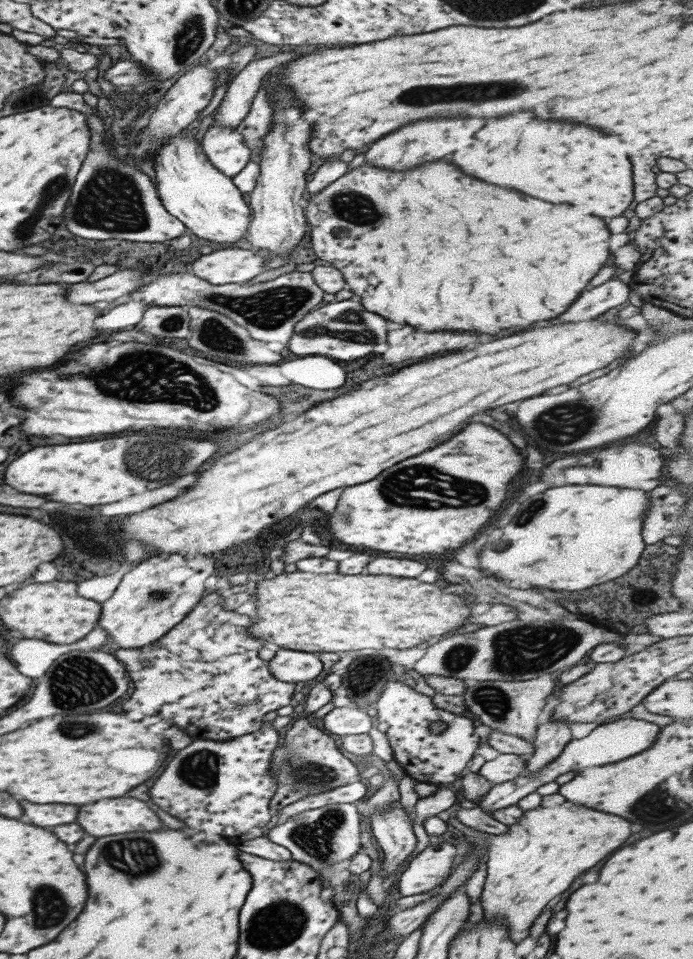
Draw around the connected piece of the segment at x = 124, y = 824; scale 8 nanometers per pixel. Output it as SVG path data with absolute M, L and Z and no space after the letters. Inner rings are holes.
M136 798L98 800L96 804L82 806L78 812L78 824L92 836L110 836L124 832L152 832L162 826L160 818Z

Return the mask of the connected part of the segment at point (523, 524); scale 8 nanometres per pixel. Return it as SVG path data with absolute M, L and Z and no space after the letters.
M570 484L560 488L550 488L546 492L534 494L524 500L514 514L510 526L502 530L500 536L500 552L492 558L492 544L482 548L478 554L478 564L482 572L497 580L512 580L524 586L538 586L556 592L576 592L596 584L610 582L614 578L624 576L626 572L638 565L645 549L642 536L646 511L651 505L649 492L636 488L618 488L616 486L592 486L592 484Z

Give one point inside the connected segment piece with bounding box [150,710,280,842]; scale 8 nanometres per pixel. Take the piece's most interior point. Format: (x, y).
(228, 785)

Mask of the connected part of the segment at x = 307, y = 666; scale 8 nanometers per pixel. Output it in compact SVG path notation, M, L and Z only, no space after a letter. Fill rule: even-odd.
M280 648L268 662L270 672L282 682L315 682L324 675L323 662L317 653Z

